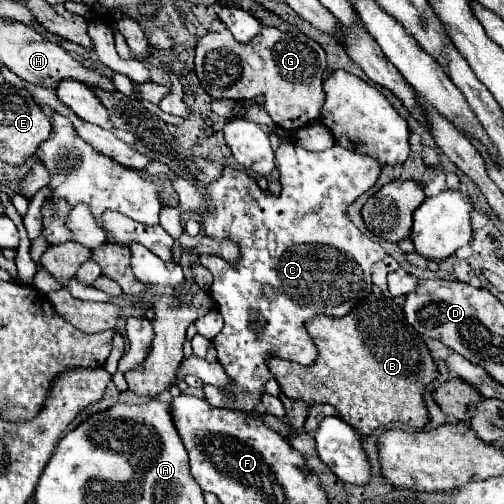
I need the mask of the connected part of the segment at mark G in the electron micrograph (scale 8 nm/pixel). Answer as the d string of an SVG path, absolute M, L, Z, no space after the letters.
M264 26L252 42L238 44L228 30L208 32L196 40L194 64L202 88L212 98L250 100L264 96L268 114L274 124L284 130L298 130L320 116L324 104L322 78L326 72L326 54L318 42L304 34Z

